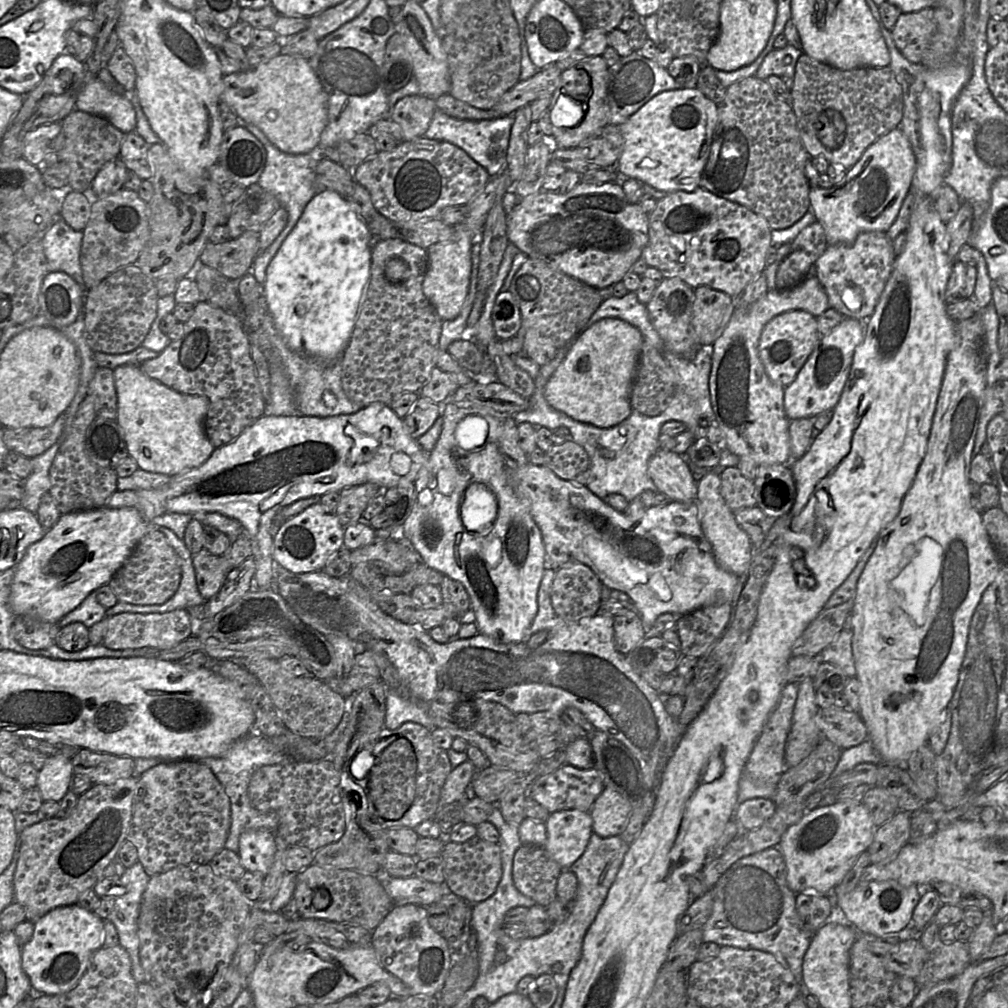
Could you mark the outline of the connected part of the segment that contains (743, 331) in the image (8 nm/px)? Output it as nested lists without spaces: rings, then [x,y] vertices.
[[[816,275],[805,278],[799,285],[787,290],[768,290],[759,300],[747,308],[736,307],[723,333],[712,346],[712,365],[709,377],[711,406],[716,424],[722,432],[726,449],[742,460],[752,460],[757,465],[789,465],[790,420],[784,410],[785,387],[773,382],[767,375],[759,357],[758,345],[764,326],[775,316],[792,310],[803,310],[814,317],[822,315],[828,308],[827,294]]]

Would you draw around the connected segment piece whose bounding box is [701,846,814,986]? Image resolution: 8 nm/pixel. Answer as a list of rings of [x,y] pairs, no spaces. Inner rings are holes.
[[[770,847],[744,856],[733,863],[712,888],[713,908],[710,917],[701,927],[704,942],[741,949],[757,949],[774,955],[776,960],[789,969],[802,986],[802,964],[810,945],[813,932],[809,931],[797,913],[796,894],[787,883],[787,868],[778,847]]]

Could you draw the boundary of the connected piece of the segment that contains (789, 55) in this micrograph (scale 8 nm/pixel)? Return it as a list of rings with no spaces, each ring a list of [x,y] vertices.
[[[789,44],[782,49],[773,49],[765,57],[755,76],[762,80],[766,80],[771,75],[793,78],[796,63],[802,52],[801,49],[797,49]]]

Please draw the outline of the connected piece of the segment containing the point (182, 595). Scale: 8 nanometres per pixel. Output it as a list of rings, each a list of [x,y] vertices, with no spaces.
[[[150,523],[150,528],[159,530],[166,538],[168,544],[175,550],[181,565],[181,582],[176,593],[161,605],[133,605],[124,602],[117,602],[113,607],[106,609],[106,617],[120,613],[165,613],[177,609],[186,609],[190,612],[201,610],[206,600],[197,588],[195,570],[192,562],[192,554],[187,549],[183,539],[163,526]]]

